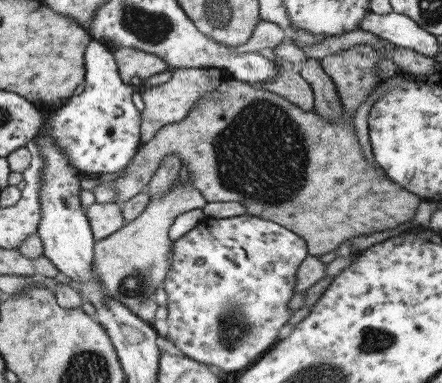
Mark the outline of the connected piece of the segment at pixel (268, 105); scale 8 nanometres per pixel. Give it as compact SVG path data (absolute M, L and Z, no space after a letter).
M356 45L342 53L324 56L320 60L323 73L334 83L341 105L341 118L329 122L314 109L304 111L287 99L250 84L231 78L220 83L216 89L197 99L184 119L163 125L122 169L126 174L112 180L115 183L115 201L122 205L133 195L146 190L146 185L166 155L173 155L184 165L192 185L207 201L236 201L244 206L245 213L260 217L288 228L304 238L307 255L322 255L352 237L392 229L414 217L416 206L422 200L406 188L388 179L362 155L356 132L354 132L354 110L364 101L376 82L376 62L381 59L368 45Z

